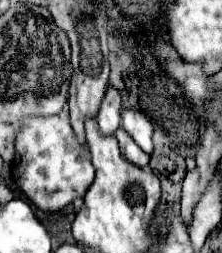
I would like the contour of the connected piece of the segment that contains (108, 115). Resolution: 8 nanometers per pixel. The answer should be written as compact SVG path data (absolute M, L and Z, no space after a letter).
M108 87L106 97L102 101L100 113L98 113L98 127L102 135L114 135L116 129L120 127L120 111L122 111L122 103L120 103L120 93L114 87Z

